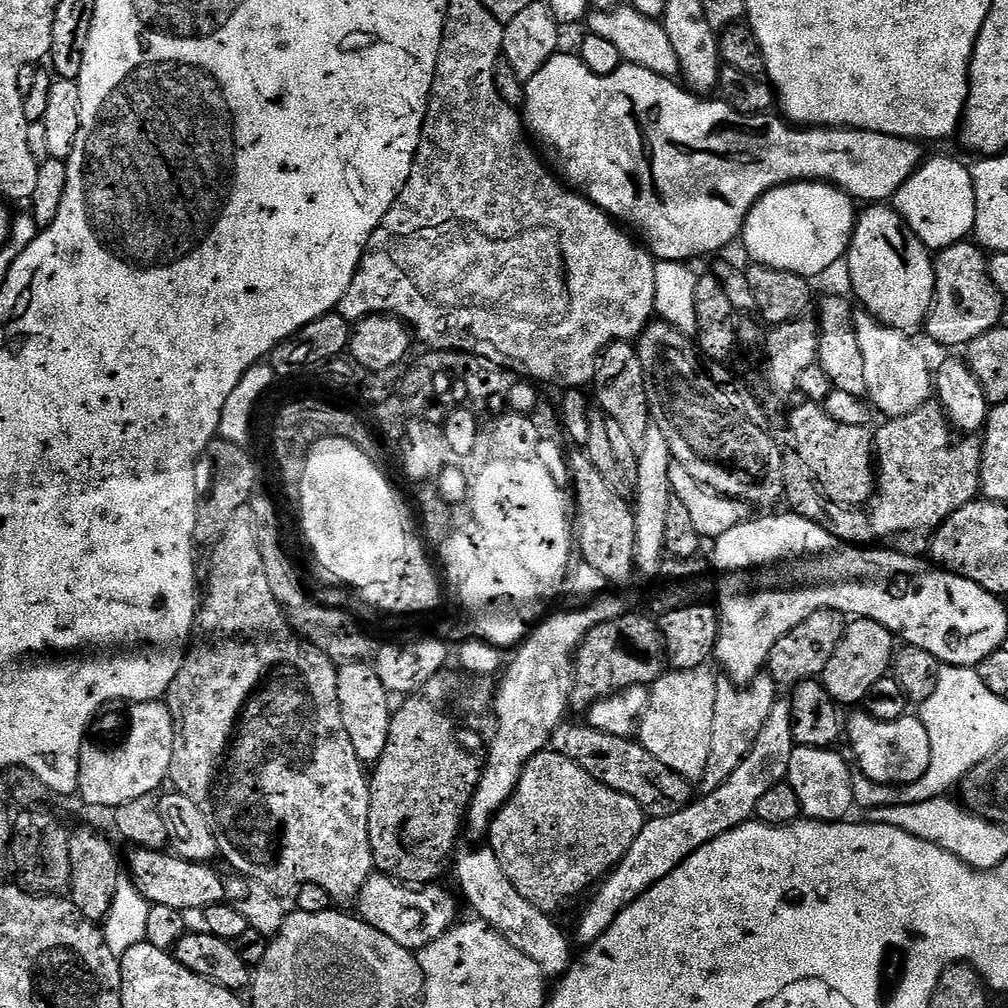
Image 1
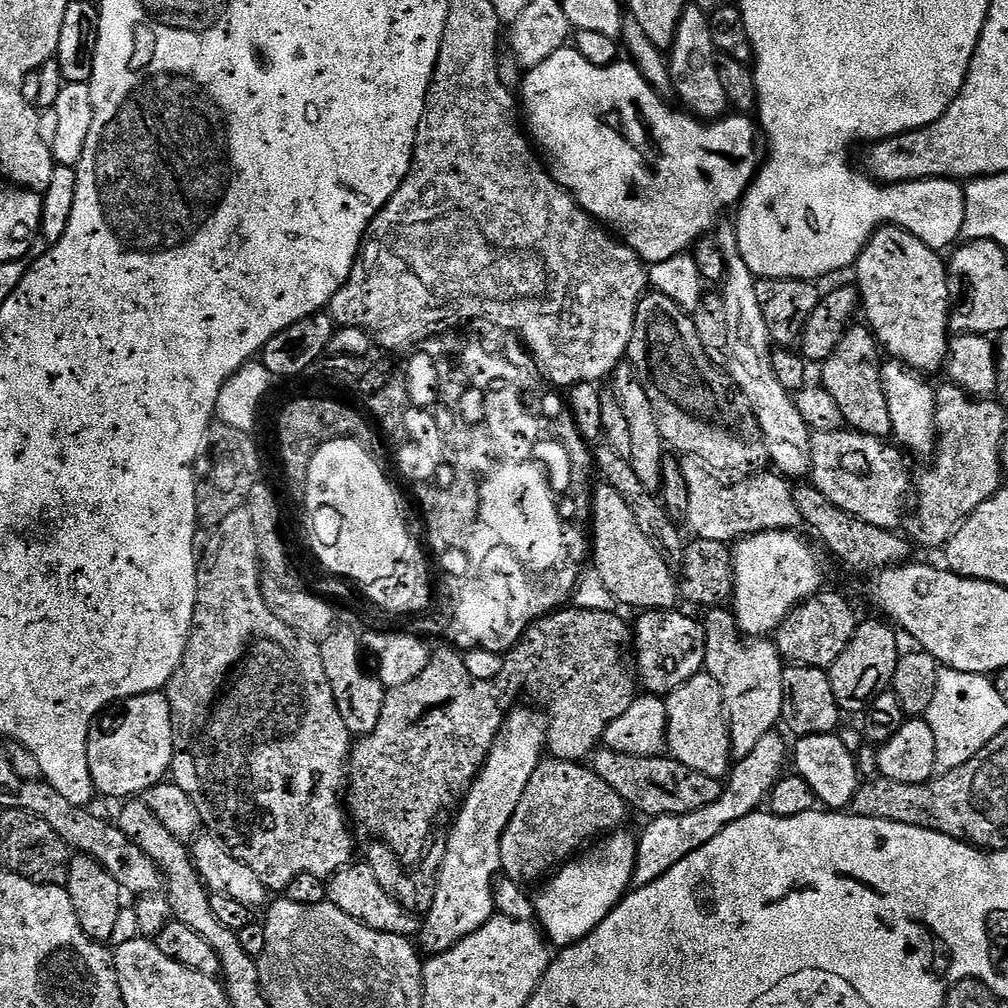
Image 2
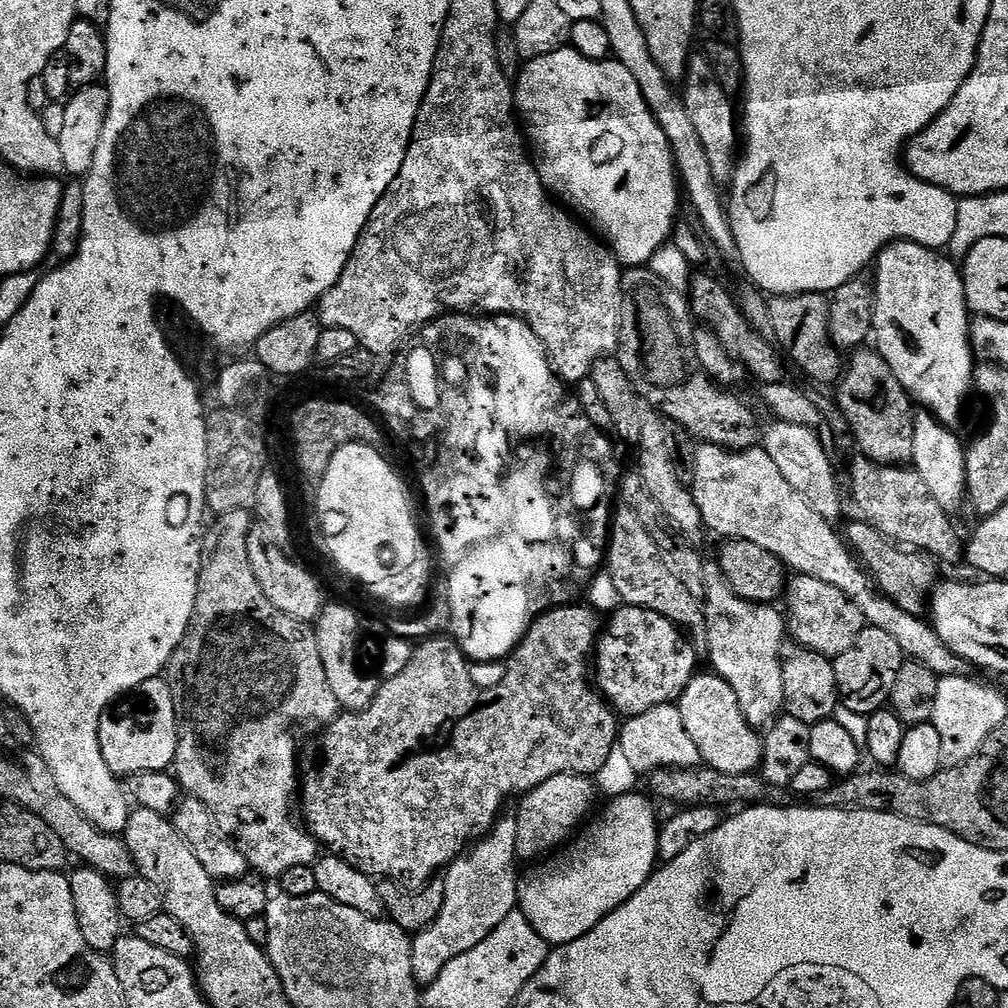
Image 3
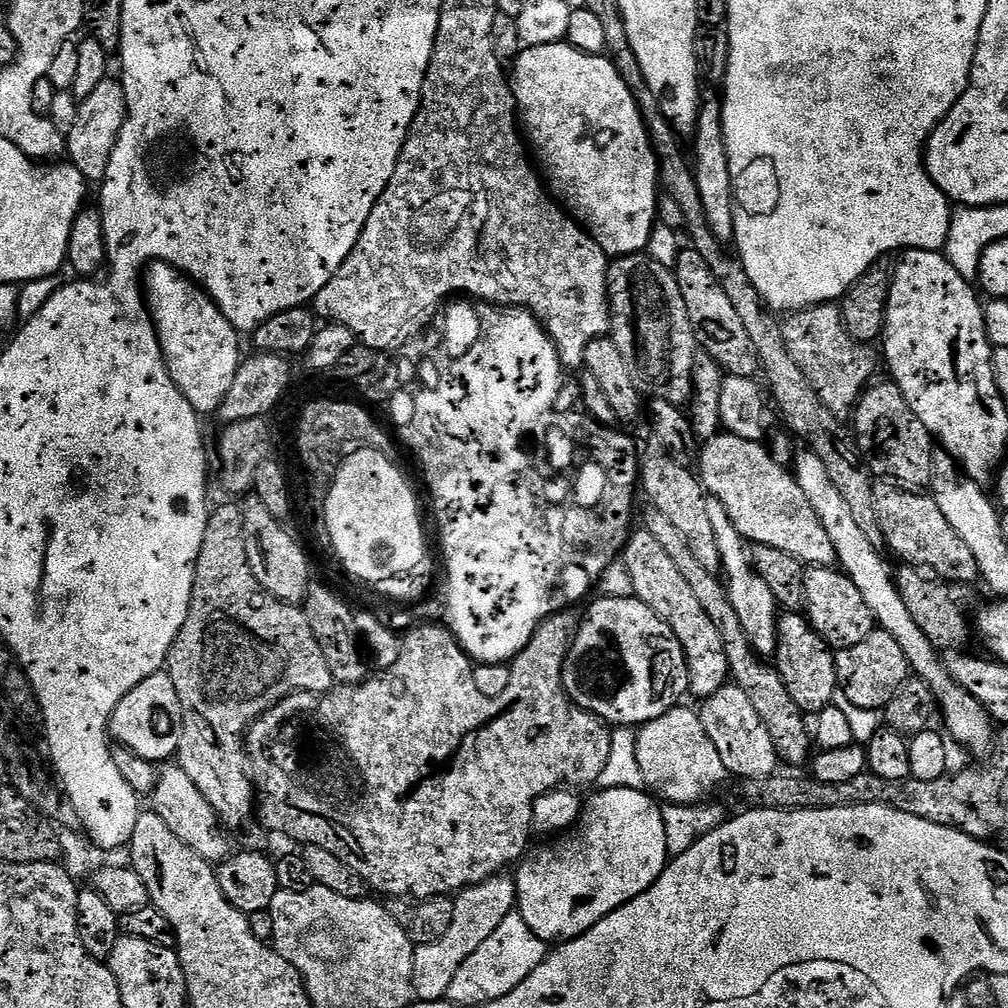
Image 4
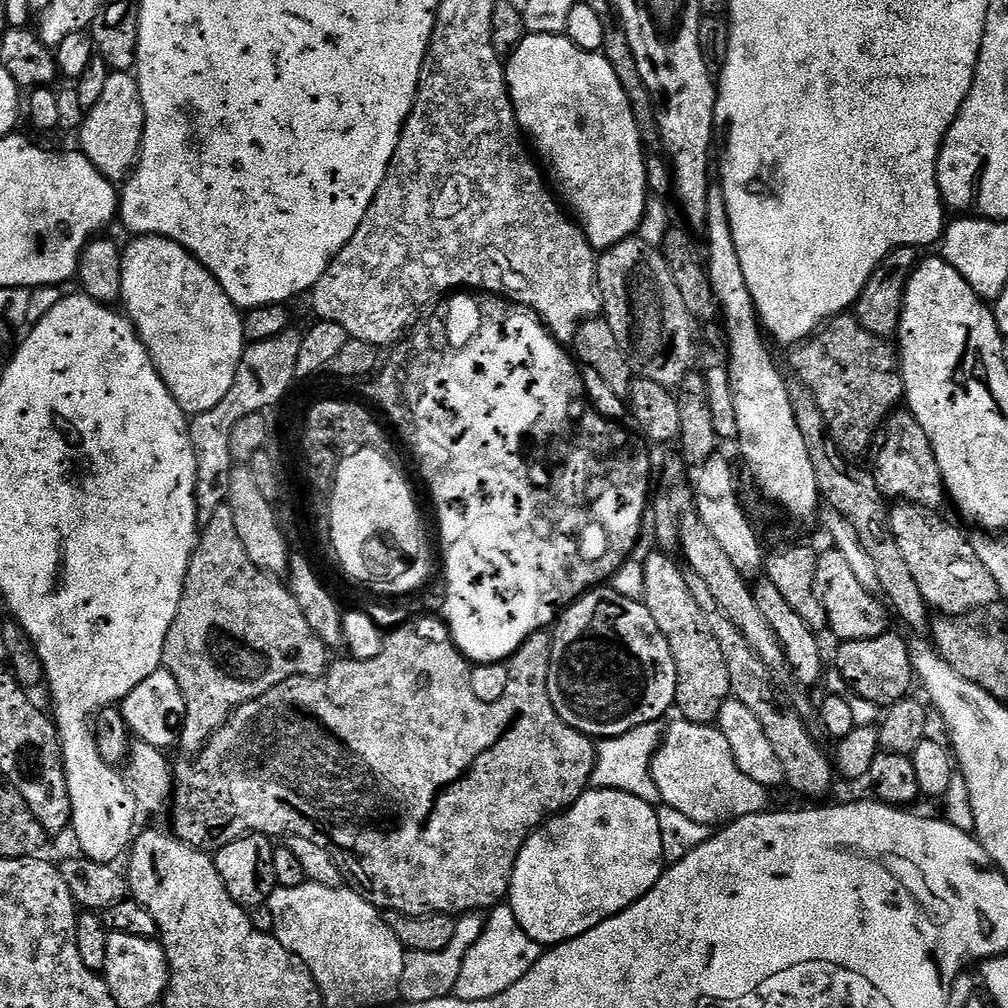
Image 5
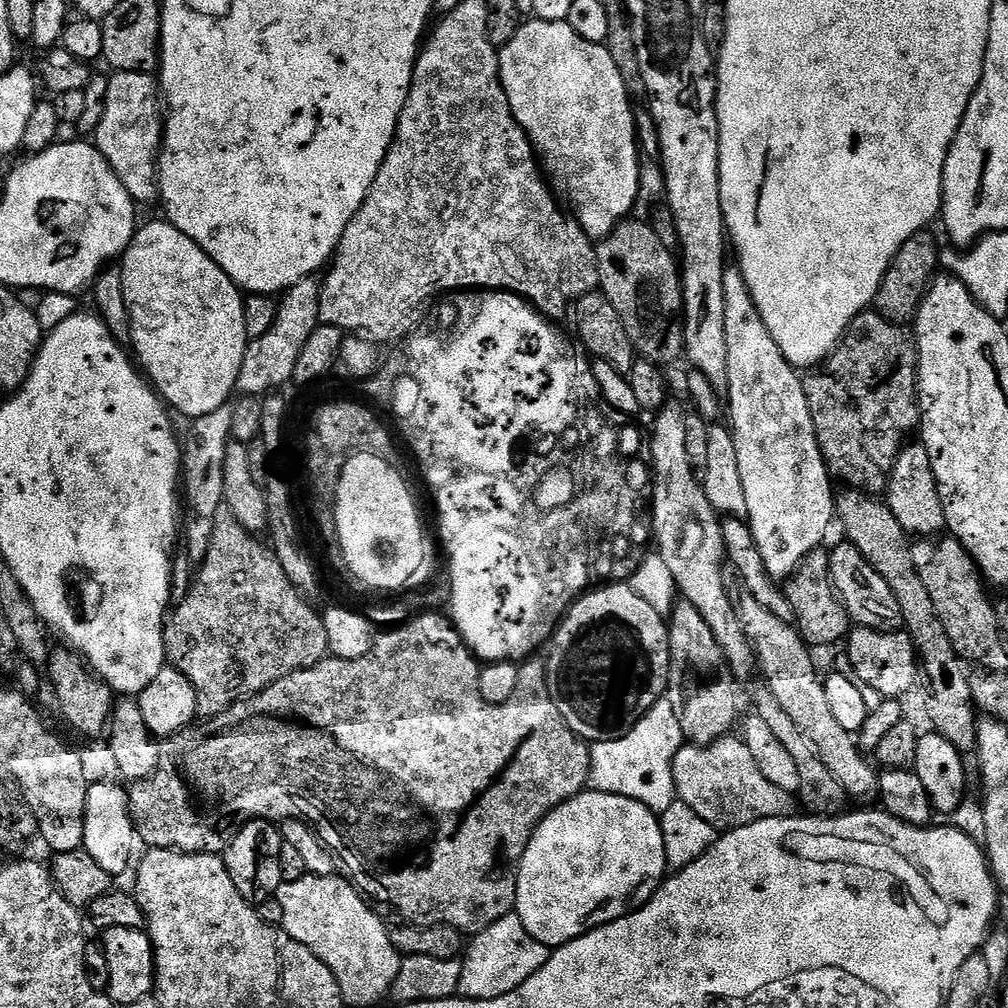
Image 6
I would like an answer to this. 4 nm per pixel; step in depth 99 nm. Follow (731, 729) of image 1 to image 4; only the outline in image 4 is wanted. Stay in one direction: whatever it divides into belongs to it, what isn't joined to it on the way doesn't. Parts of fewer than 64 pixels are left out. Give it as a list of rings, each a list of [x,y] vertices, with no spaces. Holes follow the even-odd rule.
[[[719,502],[709,503],[708,509],[710,527],[714,529],[714,542],[718,542],[722,583],[728,592],[730,606],[734,608],[734,614],[738,614],[738,622],[742,622],[742,630],[746,630],[746,638],[757,656],[775,657],[778,605],[774,598],[774,590],[770,590],[770,586],[766,586],[766,582],[762,582],[762,578],[757,574],[752,564],[752,553],[746,547],[744,536],[738,532],[734,522],[730,522],[730,514],[726,514]]]

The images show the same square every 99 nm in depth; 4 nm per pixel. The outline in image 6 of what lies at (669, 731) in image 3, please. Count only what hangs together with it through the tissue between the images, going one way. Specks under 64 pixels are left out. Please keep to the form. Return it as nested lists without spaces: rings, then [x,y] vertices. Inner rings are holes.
[[[729,734],[704,748],[685,746],[674,758],[672,773],[679,803],[690,806],[698,818],[710,822],[717,830],[750,826],[759,820],[791,816],[797,811],[798,800],[793,793],[778,790],[774,782],[762,775],[754,756],[743,739]]]

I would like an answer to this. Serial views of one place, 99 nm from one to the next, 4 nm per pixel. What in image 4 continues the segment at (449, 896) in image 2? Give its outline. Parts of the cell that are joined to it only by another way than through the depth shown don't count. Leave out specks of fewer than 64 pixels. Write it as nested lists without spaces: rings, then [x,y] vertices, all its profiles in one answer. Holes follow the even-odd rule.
[[[511,875],[491,876],[486,882],[464,889],[454,899],[454,922],[450,930],[438,938],[438,942],[417,944],[412,949],[414,974],[412,975],[412,995],[420,1002],[434,1002],[447,997],[454,974],[462,967],[462,962],[502,926],[502,918],[509,916],[516,908],[516,881]]]

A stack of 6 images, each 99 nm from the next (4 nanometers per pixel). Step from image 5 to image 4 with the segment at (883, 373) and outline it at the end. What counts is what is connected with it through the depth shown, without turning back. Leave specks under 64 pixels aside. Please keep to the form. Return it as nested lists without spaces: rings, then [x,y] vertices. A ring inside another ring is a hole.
[[[836,302],[813,304],[810,308],[803,308],[801,312],[791,313],[782,323],[782,338],[786,338],[786,347],[790,349],[794,362],[798,362],[802,374],[806,374],[806,378],[810,378],[810,386],[814,386],[814,390],[818,390],[818,398],[822,398],[822,402],[826,402],[826,410],[830,410],[835,416],[841,418],[851,417],[857,402],[864,395],[864,389],[873,383],[872,375],[876,372],[878,352],[875,347],[855,340],[849,334],[844,324],[841,305]]]

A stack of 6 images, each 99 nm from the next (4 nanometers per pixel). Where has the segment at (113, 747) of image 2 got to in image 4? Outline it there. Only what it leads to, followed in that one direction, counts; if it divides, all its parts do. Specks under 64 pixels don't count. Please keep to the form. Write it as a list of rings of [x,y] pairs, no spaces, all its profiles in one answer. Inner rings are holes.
[[[161,670],[150,674],[112,712],[110,721],[110,736],[113,741],[121,748],[129,748],[135,756],[141,756],[153,762],[168,762],[173,759],[180,751],[182,734],[184,733],[184,711],[182,702],[178,702],[178,690],[174,690],[174,682],[168,677],[167,671]]]

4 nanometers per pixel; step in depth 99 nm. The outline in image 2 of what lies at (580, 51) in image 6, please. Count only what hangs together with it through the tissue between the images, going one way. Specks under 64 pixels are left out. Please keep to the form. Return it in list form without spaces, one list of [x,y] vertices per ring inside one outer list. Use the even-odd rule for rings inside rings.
[[[565,46],[562,50],[550,54],[550,58],[546,58],[546,62],[542,62],[542,66],[527,69],[524,72],[524,82],[520,85],[519,95],[522,97],[522,112],[526,117],[527,131],[542,156],[542,151],[544,151],[545,157],[543,156],[543,159],[546,161],[548,171],[552,174],[552,179],[564,191],[571,194],[576,203],[593,220],[607,226],[623,243],[627,244],[629,250],[639,254],[640,259],[648,266],[658,262],[666,262],[666,258],[685,255],[697,240],[705,234],[711,233],[721,219],[719,216],[727,208],[735,209],[743,200],[744,192],[752,185],[752,179],[755,178],[762,163],[762,140],[758,135],[757,121],[751,115],[729,114],[719,120],[705,122],[696,119],[687,111],[679,110],[680,112],[675,112],[668,105],[669,101],[660,93],[654,91],[650,82],[646,82],[646,78],[642,78],[642,74],[635,64],[617,62],[611,64],[609,68],[594,66],[590,62],[586,62],[586,58],[582,58],[582,54],[578,54],[578,50],[574,46]]]

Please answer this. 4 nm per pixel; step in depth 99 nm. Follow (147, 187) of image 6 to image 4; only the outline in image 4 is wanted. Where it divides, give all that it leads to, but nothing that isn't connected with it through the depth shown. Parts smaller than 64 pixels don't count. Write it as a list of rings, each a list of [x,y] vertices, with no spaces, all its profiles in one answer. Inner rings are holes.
[[[115,79],[103,80],[94,89],[94,94],[79,101],[80,108],[74,126],[66,133],[67,159],[75,168],[82,170],[84,179],[89,182],[103,181],[110,156],[116,149],[120,131],[124,126],[124,119],[128,116],[123,83],[119,79]]]

